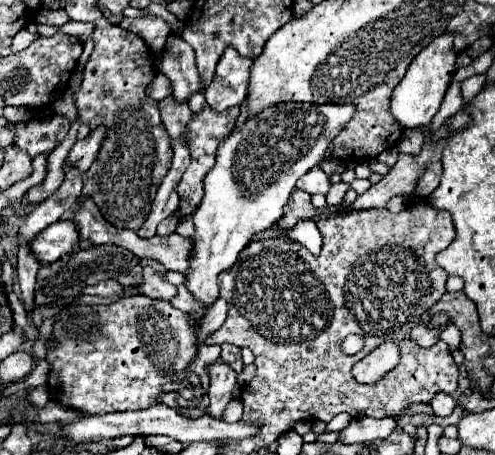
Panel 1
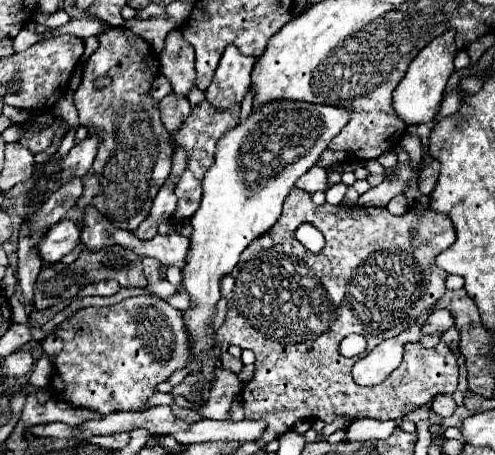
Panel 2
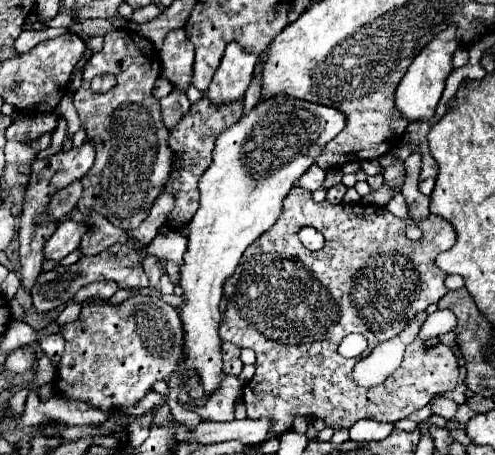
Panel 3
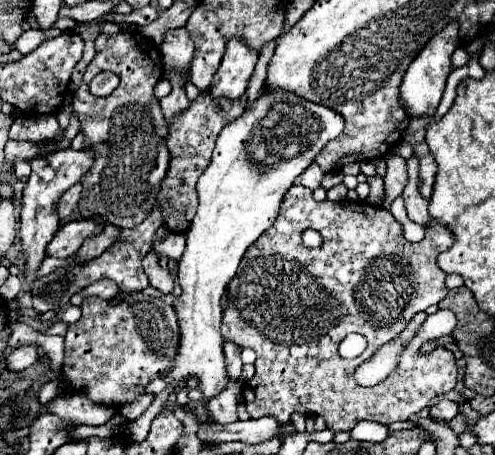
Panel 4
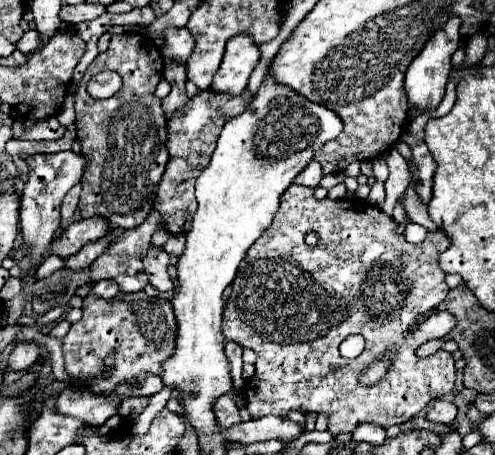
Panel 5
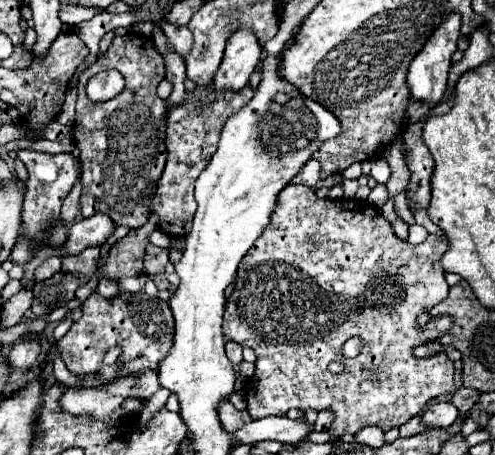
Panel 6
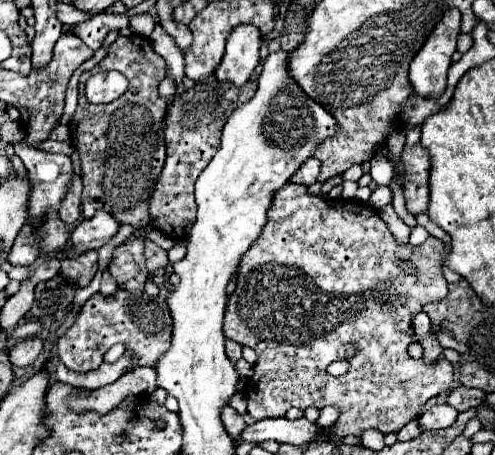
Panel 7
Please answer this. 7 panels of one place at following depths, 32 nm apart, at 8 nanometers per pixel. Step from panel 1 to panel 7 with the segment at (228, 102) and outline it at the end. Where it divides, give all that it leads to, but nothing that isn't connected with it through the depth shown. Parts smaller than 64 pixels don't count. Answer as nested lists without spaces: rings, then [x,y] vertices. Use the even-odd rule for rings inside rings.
[[[252,24],[238,26],[228,36],[224,58],[216,70],[218,82],[232,82],[234,86],[244,86],[260,62],[260,46],[260,28]]]

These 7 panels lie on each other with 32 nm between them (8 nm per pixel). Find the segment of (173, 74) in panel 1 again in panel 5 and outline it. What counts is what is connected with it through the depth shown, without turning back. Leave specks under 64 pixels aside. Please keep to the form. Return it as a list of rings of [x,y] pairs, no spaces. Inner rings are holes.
[[[166,28],[164,38],[166,38],[166,46],[162,50],[162,56],[174,58],[174,60],[186,64],[186,60],[190,58],[190,54],[194,50],[194,38],[188,32],[188,28]]]

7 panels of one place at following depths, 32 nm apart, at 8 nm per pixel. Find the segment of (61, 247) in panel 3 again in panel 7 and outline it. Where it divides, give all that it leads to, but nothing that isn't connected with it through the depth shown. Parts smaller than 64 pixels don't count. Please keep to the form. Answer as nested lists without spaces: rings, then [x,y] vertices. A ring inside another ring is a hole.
[[[96,212],[94,218],[84,220],[78,224],[70,236],[72,246],[70,252],[86,252],[86,250],[98,250],[106,242],[110,242],[120,228],[120,222],[112,218],[108,212]]]

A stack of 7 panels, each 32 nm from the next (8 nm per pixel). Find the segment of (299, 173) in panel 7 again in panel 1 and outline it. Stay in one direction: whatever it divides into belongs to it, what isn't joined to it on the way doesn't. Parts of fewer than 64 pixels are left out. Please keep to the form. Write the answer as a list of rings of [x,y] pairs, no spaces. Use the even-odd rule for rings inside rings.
[[[320,166],[316,168],[310,168],[296,184],[296,188],[308,192],[308,194],[326,194],[328,188],[330,188],[330,182],[328,182],[328,174],[324,174],[324,170]]]

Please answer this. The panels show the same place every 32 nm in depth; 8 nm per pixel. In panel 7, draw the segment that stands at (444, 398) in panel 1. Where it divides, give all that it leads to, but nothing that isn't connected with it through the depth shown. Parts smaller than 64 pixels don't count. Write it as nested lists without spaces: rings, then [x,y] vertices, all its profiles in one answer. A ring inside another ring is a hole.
[[[436,404],[432,408],[428,408],[420,418],[420,430],[422,432],[434,432],[434,430],[442,430],[442,428],[450,428],[456,422],[456,408],[448,406],[448,404]]]

